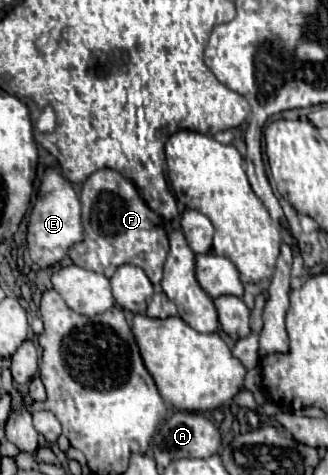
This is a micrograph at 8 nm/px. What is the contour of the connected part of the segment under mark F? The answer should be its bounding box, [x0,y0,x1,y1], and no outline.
[70,169,168,291]

